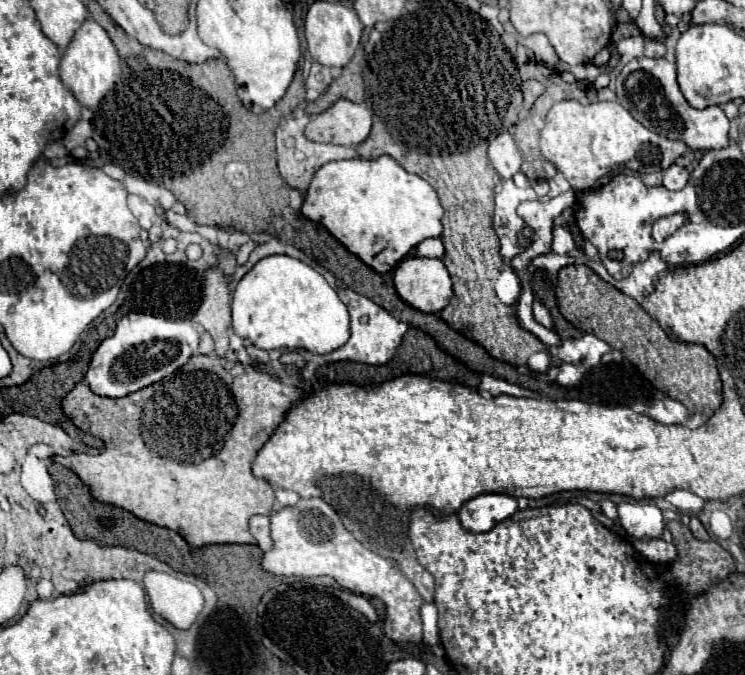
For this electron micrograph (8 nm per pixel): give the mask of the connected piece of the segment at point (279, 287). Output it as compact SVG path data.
M266 256L238 282L232 294L232 326L238 336L248 338L254 346L264 350L304 348L316 354L326 354L340 348L350 336L348 308L338 298L334 288L314 268L290 256Z

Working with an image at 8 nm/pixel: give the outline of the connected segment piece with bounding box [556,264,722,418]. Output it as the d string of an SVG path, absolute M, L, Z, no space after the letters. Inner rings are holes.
M584 264L566 266L558 272L556 300L560 314L572 326L606 340L606 344L630 360L654 388L682 402L690 414L702 414L708 418L716 412L722 402L722 382L714 356L704 346L670 340L658 322L652 320L634 298L622 294L612 284L606 284Z

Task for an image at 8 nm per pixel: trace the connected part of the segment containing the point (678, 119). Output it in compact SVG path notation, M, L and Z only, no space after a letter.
M634 58L628 62L616 78L618 102L646 128L666 136L670 140L682 140L692 150L724 148L728 144L728 118L720 106L710 106L704 110L692 108L684 94L680 92L676 80L676 64L666 58Z

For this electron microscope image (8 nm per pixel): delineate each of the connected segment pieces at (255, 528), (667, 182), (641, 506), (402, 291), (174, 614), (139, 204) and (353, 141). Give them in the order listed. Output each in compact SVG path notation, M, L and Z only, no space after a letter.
M252 516L250 518L250 534L256 538L262 552L272 548L270 540L270 518L268 516Z
M672 164L668 170L664 170L664 188L668 190L682 190L688 182L688 172L676 164Z
M622 502L618 504L618 520L626 532L642 540L660 538L664 532L664 518L660 508L650 502Z
M404 258L394 272L394 286L408 306L428 314L440 312L452 298L448 270L436 258Z
M146 572L144 588L154 614L178 630L188 630L204 608L204 594L198 586L166 572Z
M128 196L128 208L138 218L138 222L144 230L148 230L152 226L152 222L158 220L154 206L150 202L146 202L144 198L140 198L140 196Z
M338 100L306 126L306 138L312 142L330 142L356 146L364 142L372 128L372 112L350 100Z

